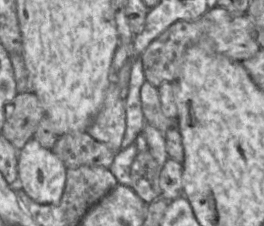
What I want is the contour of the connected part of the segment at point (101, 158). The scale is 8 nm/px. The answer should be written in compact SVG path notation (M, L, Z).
M85 131L60 136L51 151L62 160L67 169L80 166L108 169L116 155L116 152Z

